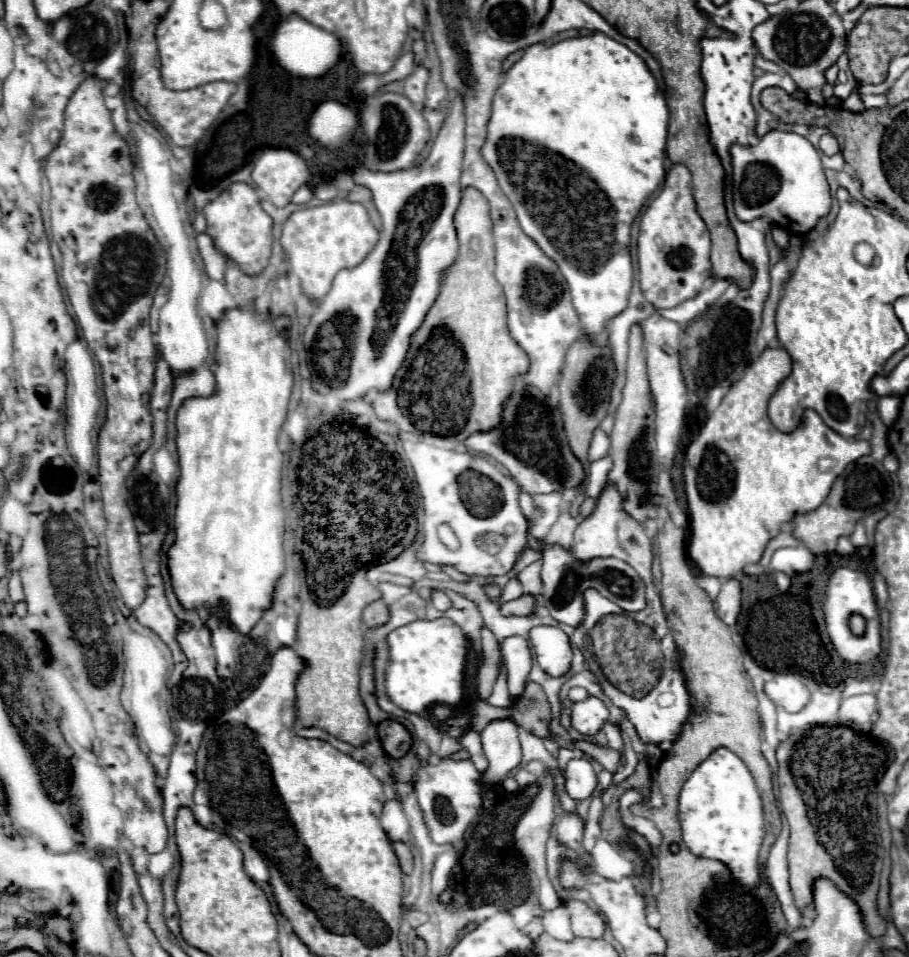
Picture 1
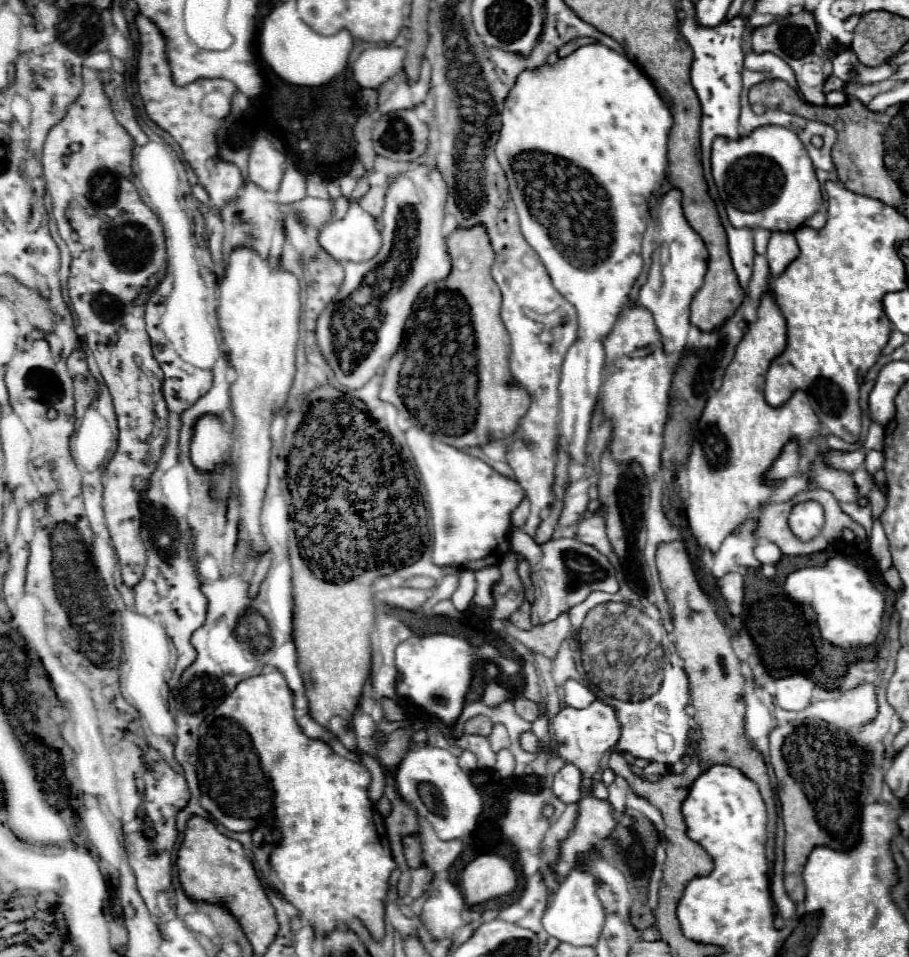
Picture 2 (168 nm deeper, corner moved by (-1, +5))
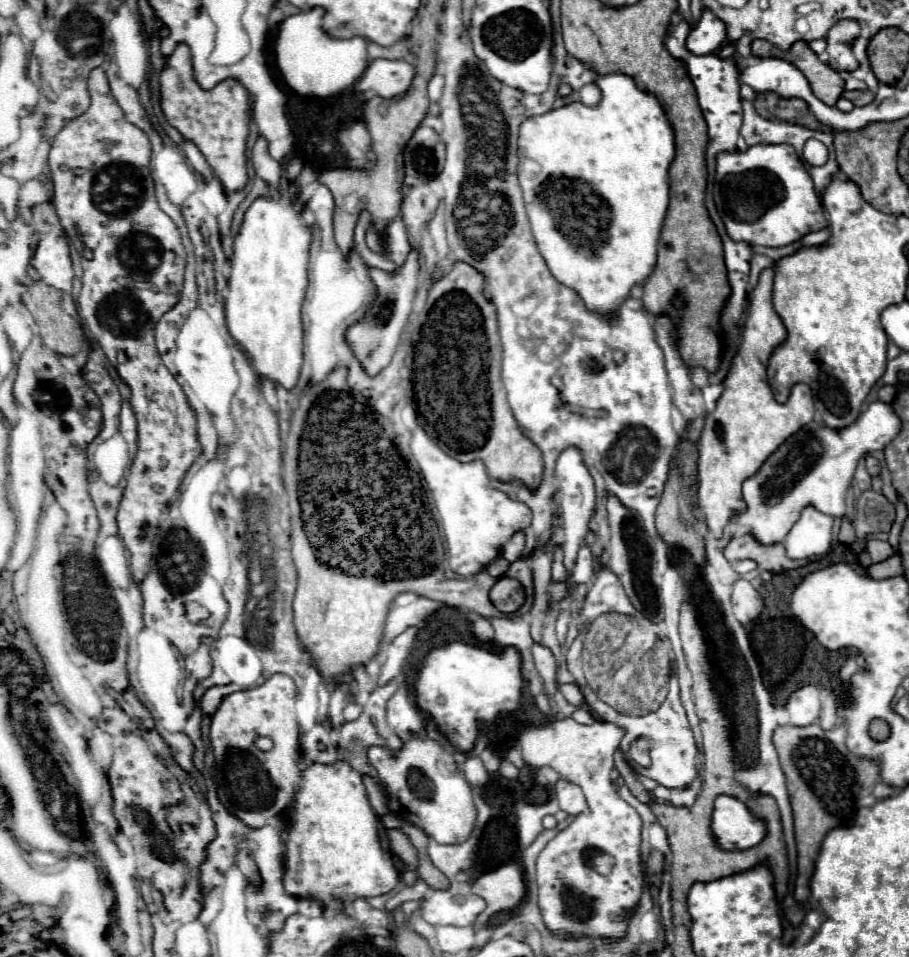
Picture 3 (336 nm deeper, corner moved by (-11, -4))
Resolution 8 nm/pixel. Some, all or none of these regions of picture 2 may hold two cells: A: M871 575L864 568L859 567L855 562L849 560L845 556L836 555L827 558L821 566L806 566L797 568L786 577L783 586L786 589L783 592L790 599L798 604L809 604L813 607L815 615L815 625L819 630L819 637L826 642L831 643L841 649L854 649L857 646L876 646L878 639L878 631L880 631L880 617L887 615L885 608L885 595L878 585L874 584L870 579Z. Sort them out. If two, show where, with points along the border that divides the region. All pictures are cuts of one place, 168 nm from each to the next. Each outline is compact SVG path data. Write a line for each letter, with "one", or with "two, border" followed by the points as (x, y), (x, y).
A: one

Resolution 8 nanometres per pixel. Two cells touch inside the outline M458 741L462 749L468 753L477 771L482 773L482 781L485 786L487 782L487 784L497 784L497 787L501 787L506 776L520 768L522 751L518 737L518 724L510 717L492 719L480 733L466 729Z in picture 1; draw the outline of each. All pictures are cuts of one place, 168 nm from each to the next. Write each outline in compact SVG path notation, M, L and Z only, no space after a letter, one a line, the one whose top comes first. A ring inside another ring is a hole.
M492 719L480 732L482 748L488 760L488 768L482 773L482 781L501 787L507 775L521 765L522 751L518 737L518 724L514 719Z
M466 729L463 735L459 737L458 741L462 749L466 750L468 753L469 759L473 761L473 765L475 765L477 771L485 773L488 768L488 760L482 748L480 733Z

